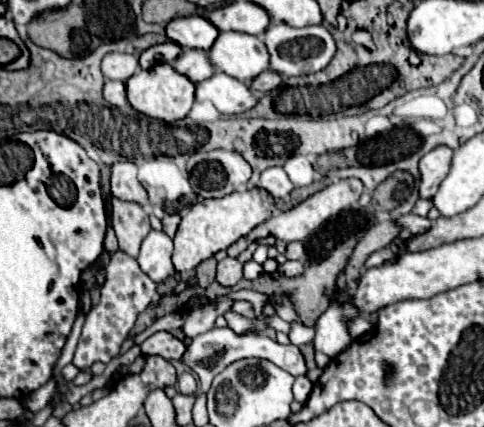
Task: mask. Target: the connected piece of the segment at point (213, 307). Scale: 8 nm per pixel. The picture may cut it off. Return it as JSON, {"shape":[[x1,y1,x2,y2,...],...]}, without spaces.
{"shape":[[228,299,222,302,216,302,216,304,204,304,204,306,196,308,196,310,190,310,188,312,188,318,186,318,184,326,182,326,184,336,186,338,194,338,194,336,198,336,198,334,214,328,214,320,220,314,224,314,232,306,234,301,233,299]]}

